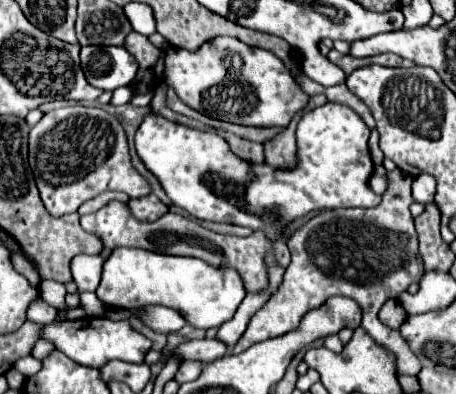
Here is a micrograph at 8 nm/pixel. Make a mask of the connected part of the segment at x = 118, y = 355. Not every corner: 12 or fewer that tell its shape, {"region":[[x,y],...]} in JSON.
{"region":[[128,320],[52,322],[42,338],[78,364],[144,360],[152,342]]}

